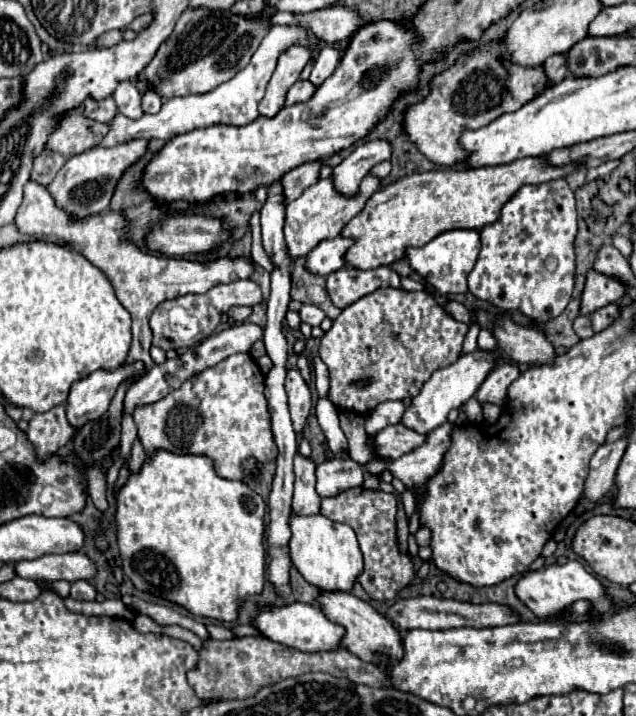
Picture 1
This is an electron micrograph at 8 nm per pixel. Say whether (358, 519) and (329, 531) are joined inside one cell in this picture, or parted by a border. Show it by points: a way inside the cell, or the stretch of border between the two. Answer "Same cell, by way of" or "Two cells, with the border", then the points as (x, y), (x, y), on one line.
Two cells, with the border (321, 513), (334, 522), (348, 524), (356, 533), (364, 561), (364, 569), (362, 574), (358, 576), (357, 584)

